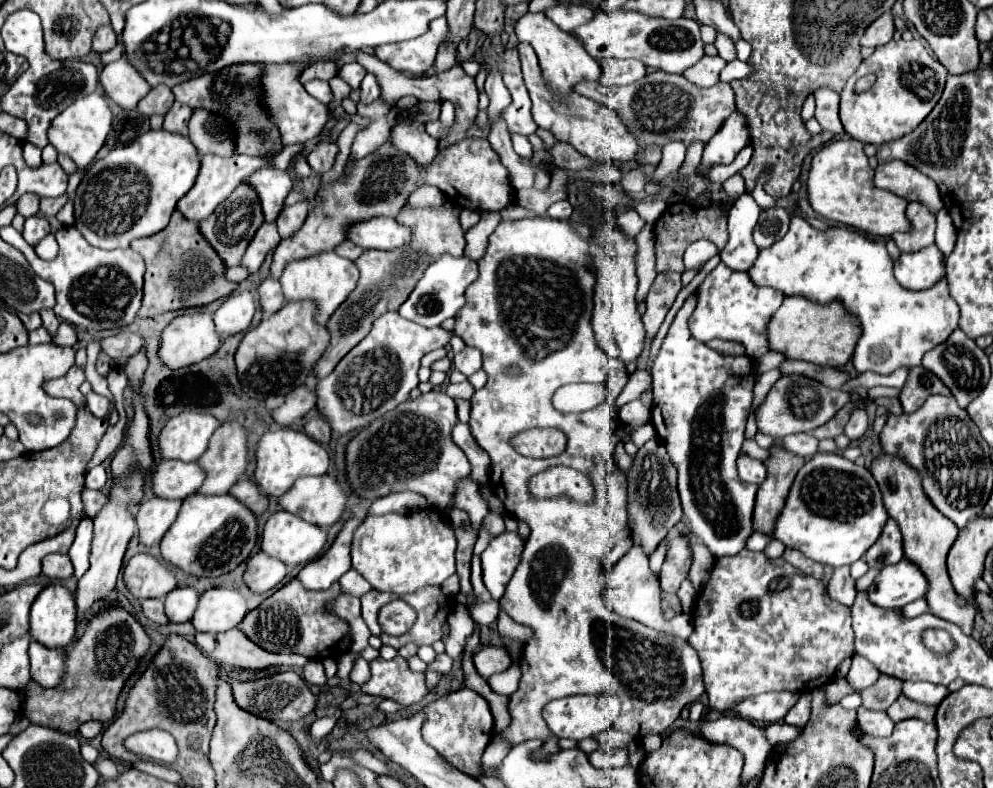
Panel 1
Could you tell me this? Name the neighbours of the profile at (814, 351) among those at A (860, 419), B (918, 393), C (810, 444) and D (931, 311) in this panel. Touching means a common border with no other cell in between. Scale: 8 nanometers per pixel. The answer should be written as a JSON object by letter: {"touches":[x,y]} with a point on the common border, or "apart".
{"A":"apart","B":"apart","C":"apart","D":{"touches":[843,312]}}

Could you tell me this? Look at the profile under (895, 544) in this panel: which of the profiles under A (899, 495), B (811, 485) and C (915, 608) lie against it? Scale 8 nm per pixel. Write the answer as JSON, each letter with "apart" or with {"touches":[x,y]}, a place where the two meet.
{"A":{"touches":[900,533]},"B":{"touches":[877,539]},"C":"apart"}

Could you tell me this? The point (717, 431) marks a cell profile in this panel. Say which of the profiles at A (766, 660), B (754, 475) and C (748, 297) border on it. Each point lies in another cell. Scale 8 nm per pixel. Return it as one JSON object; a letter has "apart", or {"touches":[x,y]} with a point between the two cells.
{"A":{"touches":[731,555]},"B":{"touches":[739,475]},"C":{"touches":[688,324]}}

